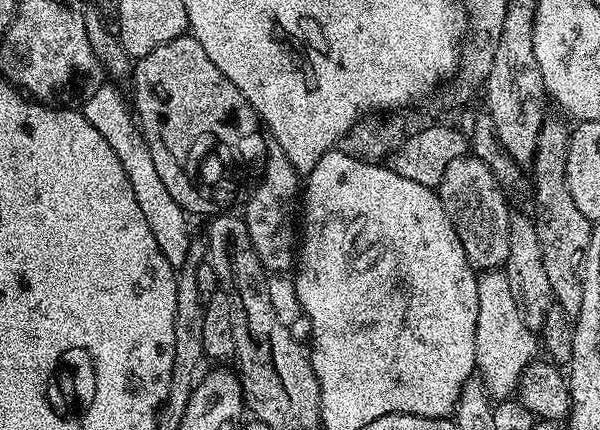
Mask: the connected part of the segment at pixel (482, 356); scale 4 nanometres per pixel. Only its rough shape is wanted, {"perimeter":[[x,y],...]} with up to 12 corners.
{"perimeter":[[504,272],[478,276],[482,386],[516,390],[538,354]]}

